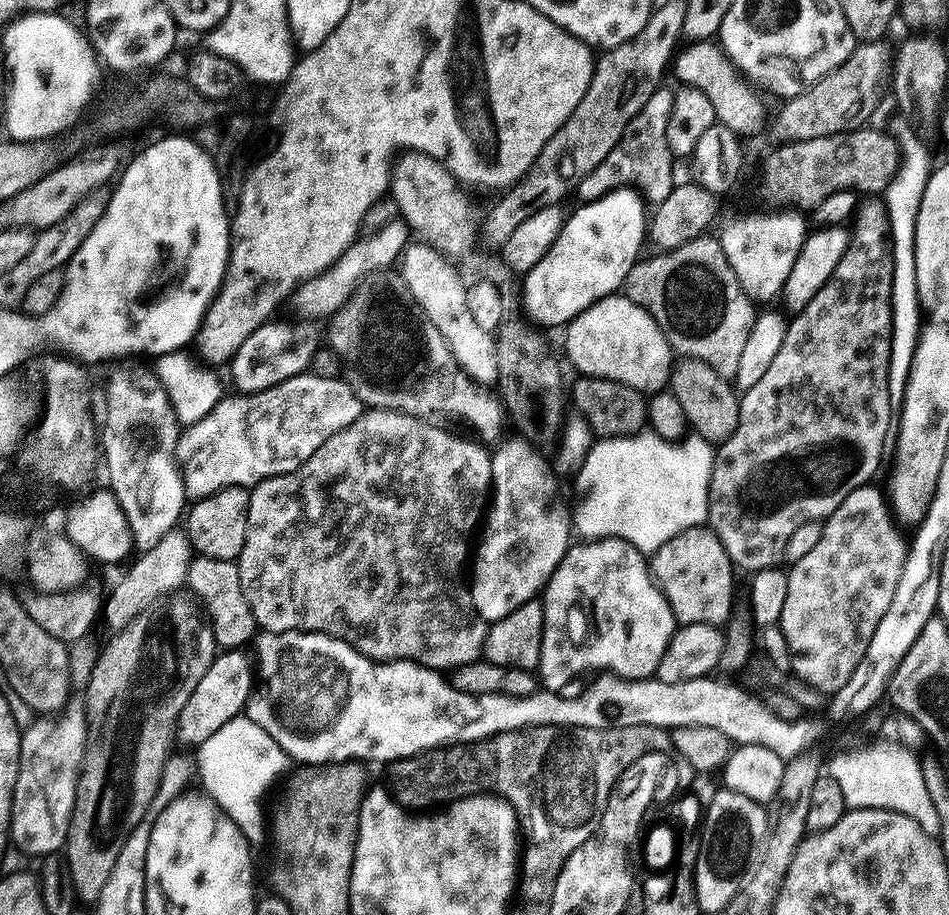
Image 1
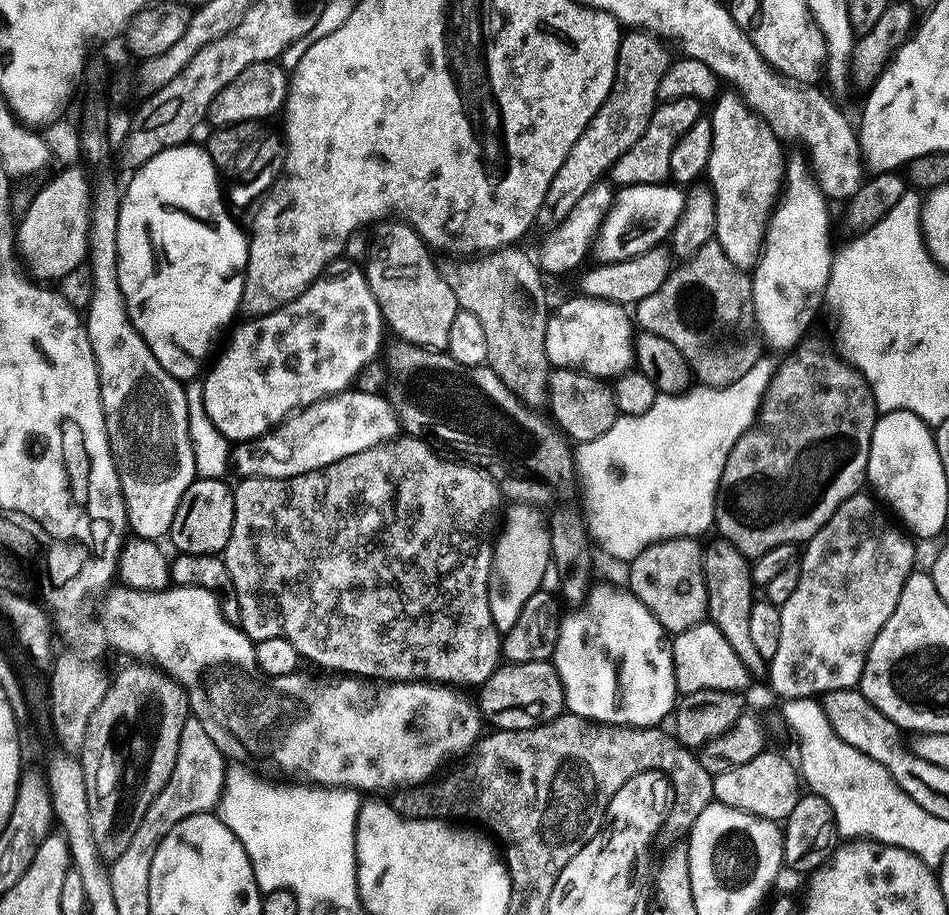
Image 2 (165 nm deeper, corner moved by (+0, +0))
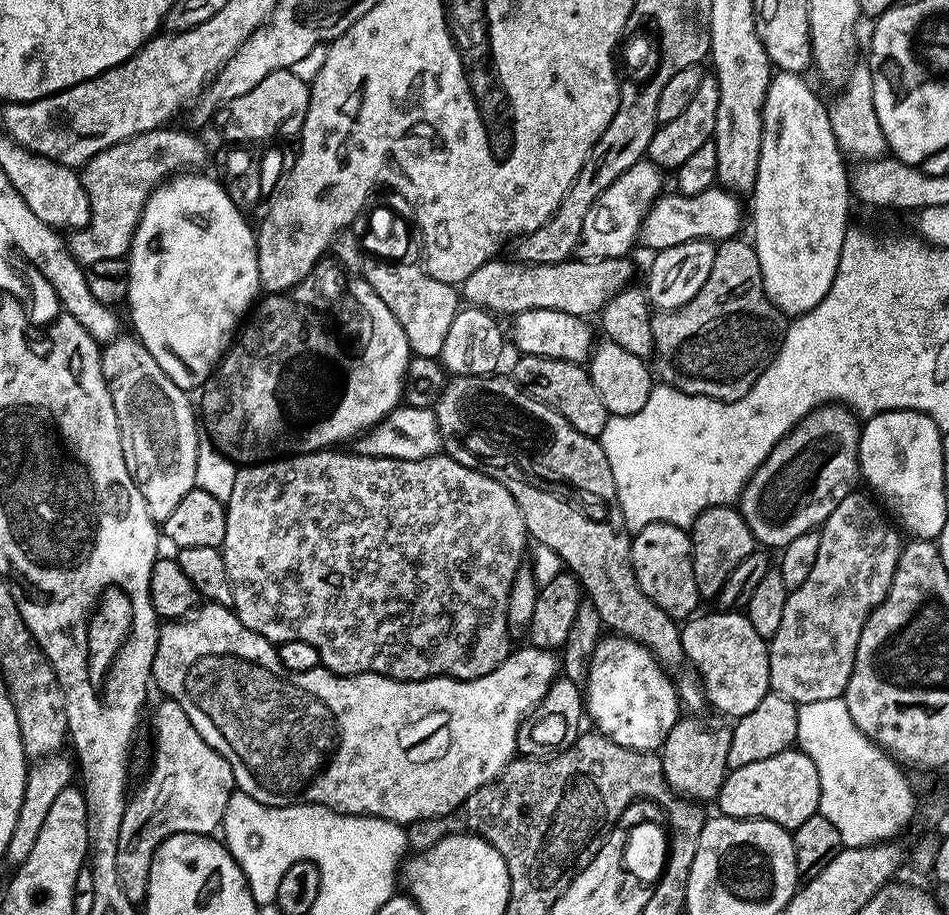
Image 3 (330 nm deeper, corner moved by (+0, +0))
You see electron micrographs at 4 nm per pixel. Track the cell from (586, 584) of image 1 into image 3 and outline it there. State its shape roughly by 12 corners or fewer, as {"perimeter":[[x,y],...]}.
{"perimeter":[[601,635],[586,716],[635,752],[676,724],[676,686],[648,649]]}

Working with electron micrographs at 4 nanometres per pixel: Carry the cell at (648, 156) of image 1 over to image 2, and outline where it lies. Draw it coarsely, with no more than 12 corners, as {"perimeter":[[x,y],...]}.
{"perimeter":[[701,101],[657,103],[642,138],[610,171],[616,186],[665,183]]}

